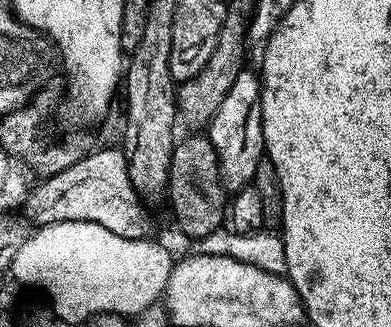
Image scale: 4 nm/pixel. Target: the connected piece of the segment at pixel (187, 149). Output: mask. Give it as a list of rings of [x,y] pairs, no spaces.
[[[204,133],[194,138],[182,137],[174,146],[168,198],[177,216],[177,226],[187,237],[200,240],[222,229],[227,218],[227,191],[221,183],[221,163],[217,160],[217,150]]]

